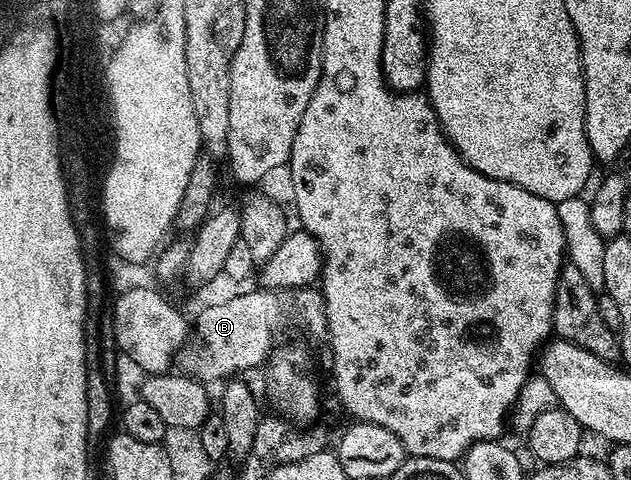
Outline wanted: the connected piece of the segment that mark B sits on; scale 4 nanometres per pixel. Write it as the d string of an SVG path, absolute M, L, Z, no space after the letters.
M255 288L221 302L212 302L194 318L194 337L183 346L178 355L178 366L183 373L199 382L213 384L219 378L236 376L239 370L252 370L267 363L288 318L304 326L308 334L323 335L328 329L324 296L316 288L285 288L270 290Z

